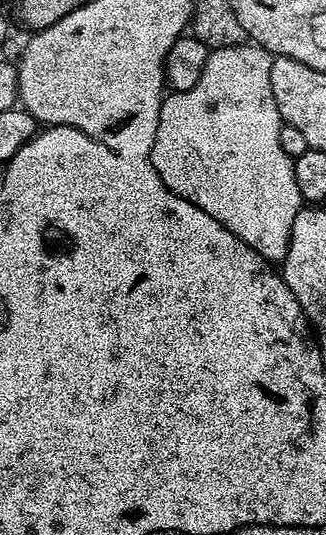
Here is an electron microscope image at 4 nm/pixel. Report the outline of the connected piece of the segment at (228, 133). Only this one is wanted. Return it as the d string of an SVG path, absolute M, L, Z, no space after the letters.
M245 42L225 48L212 48L206 58L206 70L202 70L202 78L198 78L198 82L194 82L194 86L190 86L190 90L169 91L165 95L158 114L158 134L154 134L150 163L152 169L158 174L158 178L162 178L162 182L166 182L166 186L174 194L186 198L186 202L198 206L198 210L206 210L206 214L210 214L210 218L218 218L218 222L222 222L222 226L226 226L226 230L230 230L230 234L242 238L242 242L246 242L246 246L253 248L263 260L283 262L286 258L286 250L290 246L294 218L298 218L302 201L298 194L298 181L294 178L293 157L288 156L286 150L282 150L282 145L278 143L282 121L278 114L278 106L274 102L274 90L270 90L270 66L273 59L272 53L267 52L265 48L261 48L255 42Z

